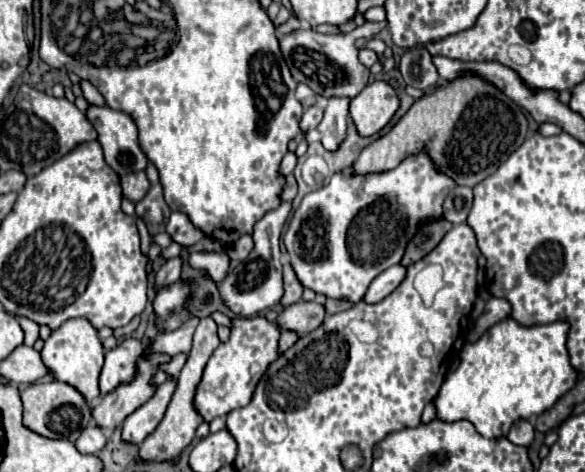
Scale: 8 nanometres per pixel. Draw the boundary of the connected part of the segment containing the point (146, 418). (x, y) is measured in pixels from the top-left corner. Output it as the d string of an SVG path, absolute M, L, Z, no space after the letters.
M168 379L166 383L158 385L154 395L142 407L138 407L132 415L126 417L126 421L122 425L122 439L130 441L130 443L142 443L144 437L148 437L162 421L174 389L176 389L174 379Z

